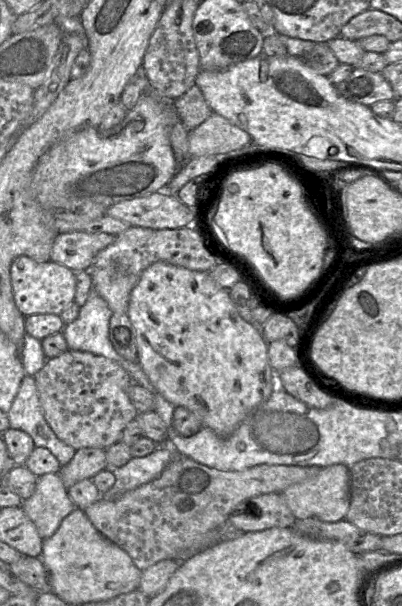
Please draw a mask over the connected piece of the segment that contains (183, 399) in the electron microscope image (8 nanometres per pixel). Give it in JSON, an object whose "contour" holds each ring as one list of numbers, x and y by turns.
{"contour":[[163,261,151,264,142,272,138,283,131,291,127,315,136,332,138,361,157,392,175,407,183,406,192,411,204,427,210,428,218,436,225,438,231,435,252,410,270,398,273,392,272,367,268,358,268,343,270,342,264,339,259,327,242,319,229,292,213,279,210,272,191,270]]}

